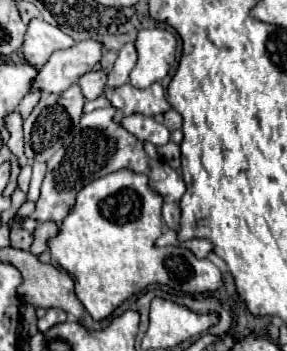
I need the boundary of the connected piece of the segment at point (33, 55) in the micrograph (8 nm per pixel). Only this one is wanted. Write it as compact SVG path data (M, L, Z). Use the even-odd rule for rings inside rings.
M33 18L25 34L23 56L31 66L41 68L55 50L71 48L73 44L75 40L65 32L61 32L57 26L51 26L41 18Z

